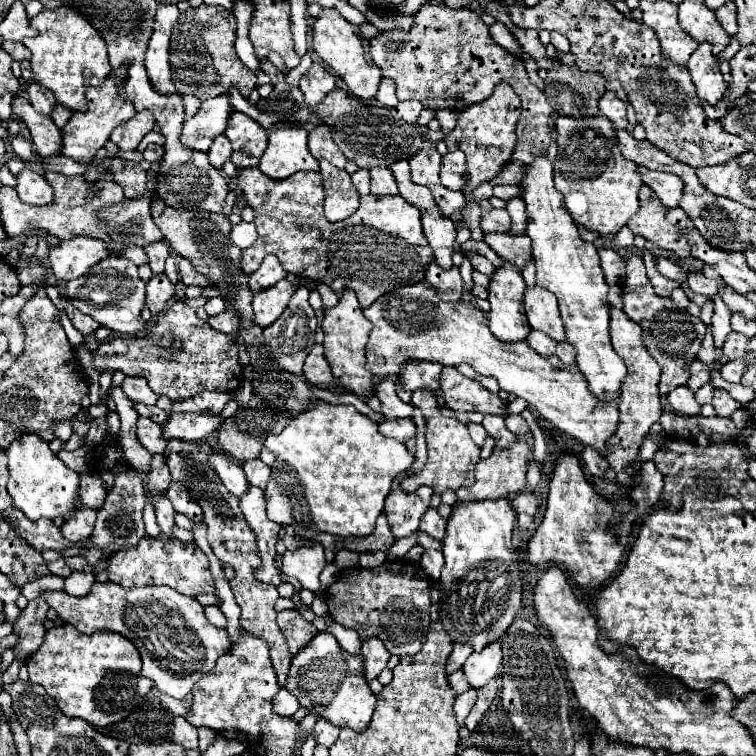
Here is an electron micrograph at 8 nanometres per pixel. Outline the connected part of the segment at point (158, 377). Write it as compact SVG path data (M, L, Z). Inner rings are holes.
M176 301L172 303L160 317L158 321L150 327L150 333L148 337L116 337L112 341L104 341L100 343L100 347L94 351L94 357L92 357L92 367L96 371L122 371L124 375L130 375L130 377L146 377L148 379L148 385L152 387L152 391L156 395L166 395L168 399L172 401L184 401L184 399L190 399L190 397L196 397L198 393L202 391L224 391L224 393L234 393L240 383L244 381L244 375L242 375L242 365L238 361L238 343L234 337L228 337L226 333L216 333L216 329L212 329L206 321L200 321L194 313L192 307L188 307L186 303L182 301ZM166 331L172 331L176 337L182 339L182 345L184 349L180 353L174 353L172 349L158 349L156 343L158 339L166 333Z

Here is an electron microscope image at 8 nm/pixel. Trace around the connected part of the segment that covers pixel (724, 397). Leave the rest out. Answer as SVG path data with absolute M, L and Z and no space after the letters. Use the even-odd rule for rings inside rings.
M714 389L714 399L712 399L712 407L716 411L718 417L732 417L732 413L736 409L740 409L742 405L738 401L734 401L724 389Z

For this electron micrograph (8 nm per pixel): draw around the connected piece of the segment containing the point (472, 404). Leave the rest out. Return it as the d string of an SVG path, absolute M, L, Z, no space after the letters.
M444 367L440 389L446 405L454 411L480 411L484 415L508 415L508 403L486 391L480 383L460 375L454 367Z

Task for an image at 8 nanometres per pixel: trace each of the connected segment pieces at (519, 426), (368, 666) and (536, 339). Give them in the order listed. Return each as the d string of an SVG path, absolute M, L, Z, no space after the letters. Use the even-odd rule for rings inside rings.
M508 415L506 417L506 427L516 435L516 437L524 437L528 435L528 425L520 415Z
M376 637L372 641L362 643L362 651L360 651L362 659L364 659L364 677L376 679L380 675L380 671L386 667L390 653L384 649L384 645L380 641L376 641Z
M530 331L526 343L528 343L536 353L540 353L542 357L554 355L554 349L556 349L556 345L558 345L556 341L552 341L548 335L544 335L544 333L540 333L540 331Z

